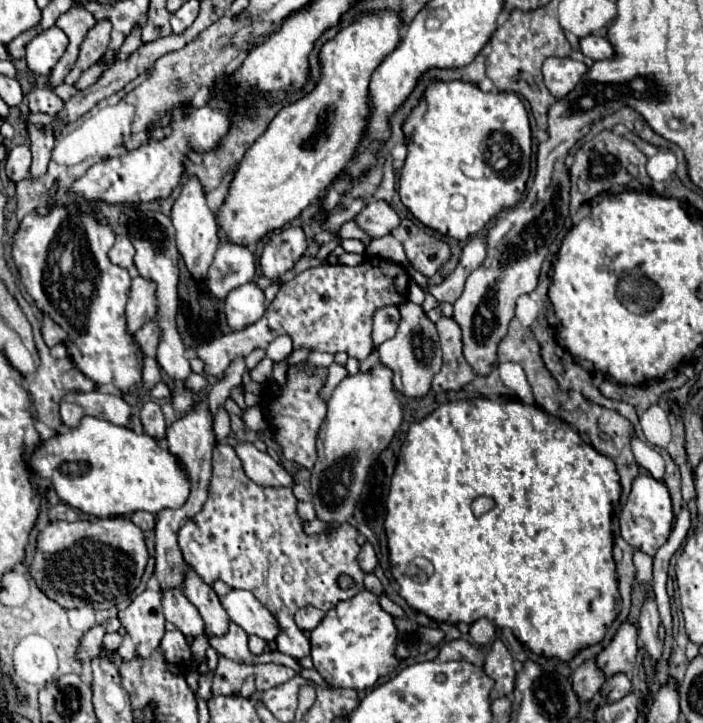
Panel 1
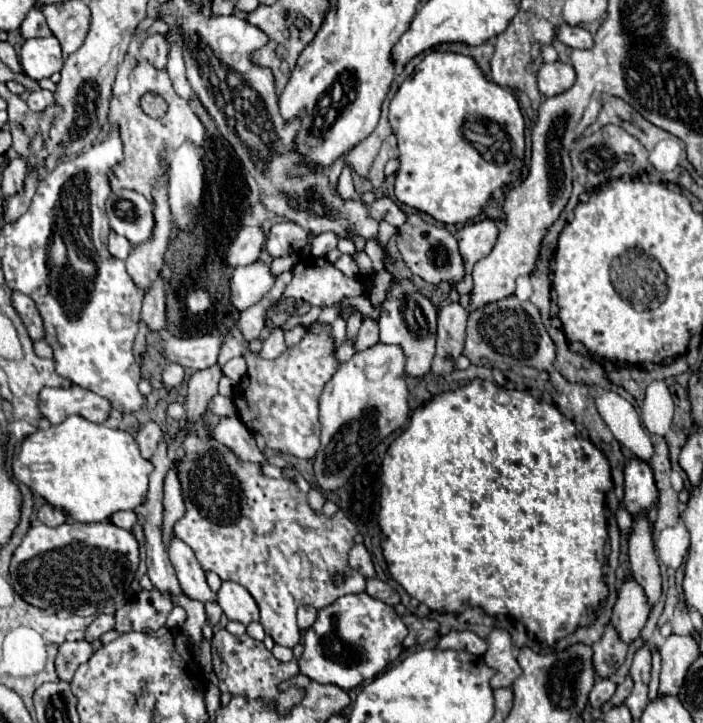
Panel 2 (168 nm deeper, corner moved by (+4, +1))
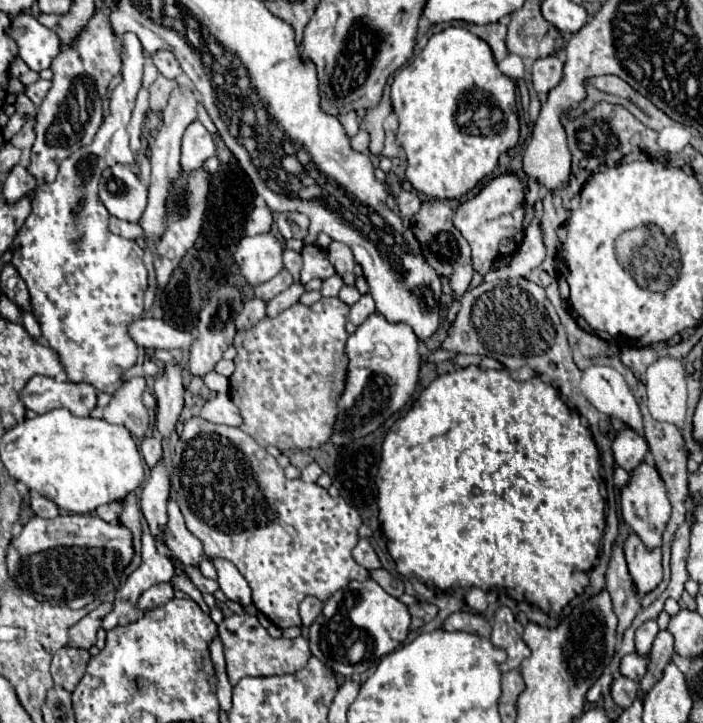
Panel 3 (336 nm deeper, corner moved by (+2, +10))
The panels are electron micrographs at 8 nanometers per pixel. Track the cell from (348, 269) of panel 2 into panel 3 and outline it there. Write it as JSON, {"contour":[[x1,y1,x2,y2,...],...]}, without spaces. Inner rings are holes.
{"contour":[[333,275,333,277,329,277,329,279,323,281,321,295,323,295,323,297,337,297,339,291,341,291,341,287,343,287,341,275]]}

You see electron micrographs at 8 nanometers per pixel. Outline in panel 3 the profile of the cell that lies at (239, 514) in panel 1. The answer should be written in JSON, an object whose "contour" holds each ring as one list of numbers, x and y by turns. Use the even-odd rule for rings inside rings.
{"contour":[[201,417,185,421,185,429,175,445,171,485,185,525,203,543,205,557,231,561,247,579,253,591,253,605,279,629,301,627,297,607,307,595,327,601,349,581,369,579,369,571,351,557,351,549,359,539,359,513,343,497,329,497,327,489,317,483,287,479,275,457,237,427,215,425]]}

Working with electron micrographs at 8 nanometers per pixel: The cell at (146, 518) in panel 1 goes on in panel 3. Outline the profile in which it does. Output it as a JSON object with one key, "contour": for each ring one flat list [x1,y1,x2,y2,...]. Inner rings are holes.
{"contour":[[115,501,115,503,109,503,109,505,99,507,95,513,97,513,103,521,119,521,121,511,123,511,123,503,121,503,121,501]]}

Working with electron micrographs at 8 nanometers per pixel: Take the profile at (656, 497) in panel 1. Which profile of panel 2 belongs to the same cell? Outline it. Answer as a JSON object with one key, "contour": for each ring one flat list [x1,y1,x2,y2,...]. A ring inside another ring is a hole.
{"contour":[[631,458,625,464,625,498,623,504,631,514,649,512,651,504,657,502,657,486,649,462]]}

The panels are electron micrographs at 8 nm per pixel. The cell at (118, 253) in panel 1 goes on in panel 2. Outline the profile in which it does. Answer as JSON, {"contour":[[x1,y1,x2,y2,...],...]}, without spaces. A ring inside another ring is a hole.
{"contour":[[115,232,109,234,109,252,111,252,115,258,125,260,125,258,129,256,131,248,133,248,133,246,131,246,131,242,129,242,127,238,123,238,123,236,115,234]]}

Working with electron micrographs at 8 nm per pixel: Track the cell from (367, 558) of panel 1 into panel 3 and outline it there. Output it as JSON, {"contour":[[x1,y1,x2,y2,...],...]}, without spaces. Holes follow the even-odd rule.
{"contour":[[361,537,359,543,355,545,355,549,353,549,353,559,355,559,359,565,363,565,365,569,369,569,369,571,381,567,381,563,379,563,379,559,377,559,371,543,369,543,369,539,365,539,365,537]]}

